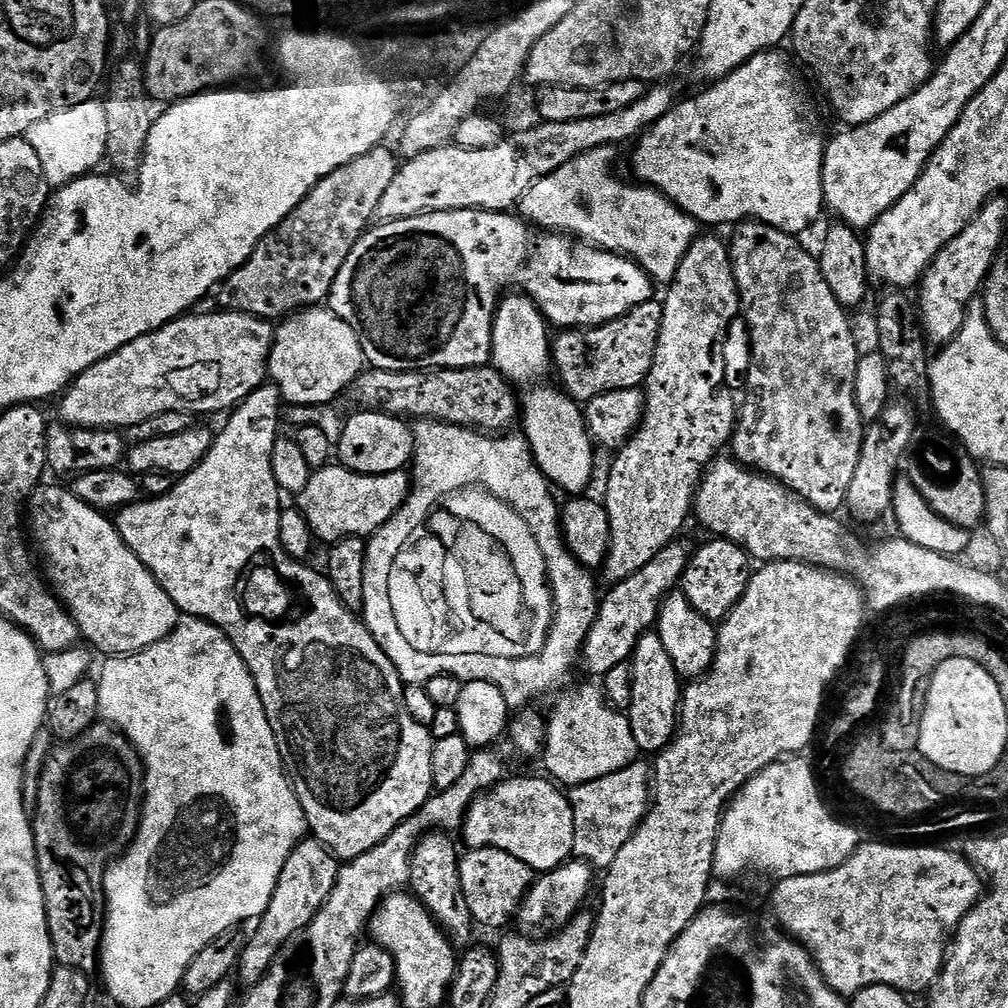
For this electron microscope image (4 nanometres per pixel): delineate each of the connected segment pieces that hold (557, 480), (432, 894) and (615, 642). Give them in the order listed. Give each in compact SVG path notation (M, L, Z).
M532 388L522 396L522 434L549 484L568 492L564 494L584 494L589 491L592 475L596 472L597 449L584 421L584 408L567 391L557 388Z
M434 830L425 833L416 844L411 858L411 878L408 886L412 894L424 904L432 915L432 919L448 933L453 945L467 945L472 936L474 921L470 914L470 906L466 906L466 898L461 894L460 857L456 852L456 844L449 833L444 830Z
M680 543L667 544L653 560L646 562L646 566L642 566L642 570L638 570L630 578L626 578L622 582L611 585L607 589L609 592L605 596L603 593L596 610L596 617L586 634L582 649L582 668L584 664L585 670L592 675L589 677L603 678L612 667L631 661L632 652L638 646L640 637L649 631L660 617L660 604L664 601L664 597L684 579L684 571L690 559L690 548Z

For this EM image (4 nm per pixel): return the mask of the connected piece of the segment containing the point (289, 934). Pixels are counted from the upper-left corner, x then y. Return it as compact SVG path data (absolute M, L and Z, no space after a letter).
M305 838L296 845L295 850L286 858L286 866L282 866L282 874L278 874L278 886L274 886L274 894L270 898L270 906L255 921L256 928L247 937L240 955L238 976L245 980L245 985L257 984L270 970L274 958L282 950L290 938L294 938L322 910L326 898L330 898L330 890L334 890L334 882L338 878L342 864L333 856L332 851L315 838Z

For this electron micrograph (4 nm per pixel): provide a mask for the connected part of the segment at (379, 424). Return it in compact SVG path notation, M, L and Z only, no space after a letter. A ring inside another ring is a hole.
M356 410L344 421L344 429L338 438L338 460L344 467L375 474L377 472L398 472L409 467L416 451L416 438L399 416L389 416L379 410Z

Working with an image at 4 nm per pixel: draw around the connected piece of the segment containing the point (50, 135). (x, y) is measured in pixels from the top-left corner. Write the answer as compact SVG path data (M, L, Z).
M91 100L86 103L79 103L78 106L66 108L54 115L48 115L39 122L34 122L30 126L24 137L30 146L38 153L38 158L42 161L42 168L46 173L49 187L61 188L70 181L79 180L85 175L89 175L100 162L103 163L106 155L106 110L101 101Z

